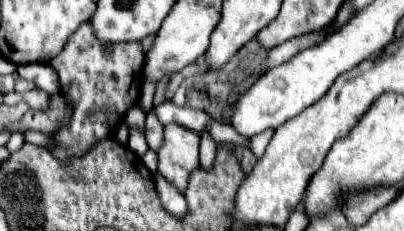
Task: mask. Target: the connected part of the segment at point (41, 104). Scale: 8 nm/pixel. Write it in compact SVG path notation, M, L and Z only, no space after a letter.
M33 88L33 90L25 92L25 94L19 94L17 100L25 100L33 110L45 110L47 104L49 104L49 94L39 90L39 88Z

